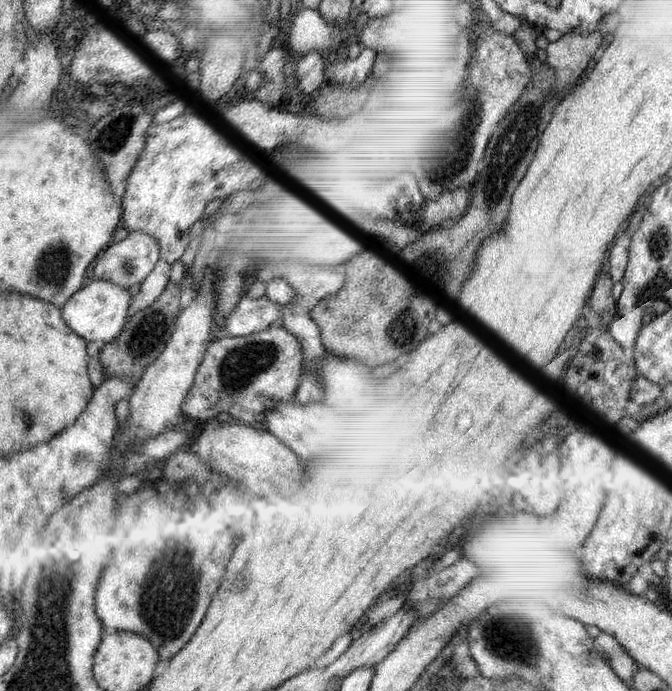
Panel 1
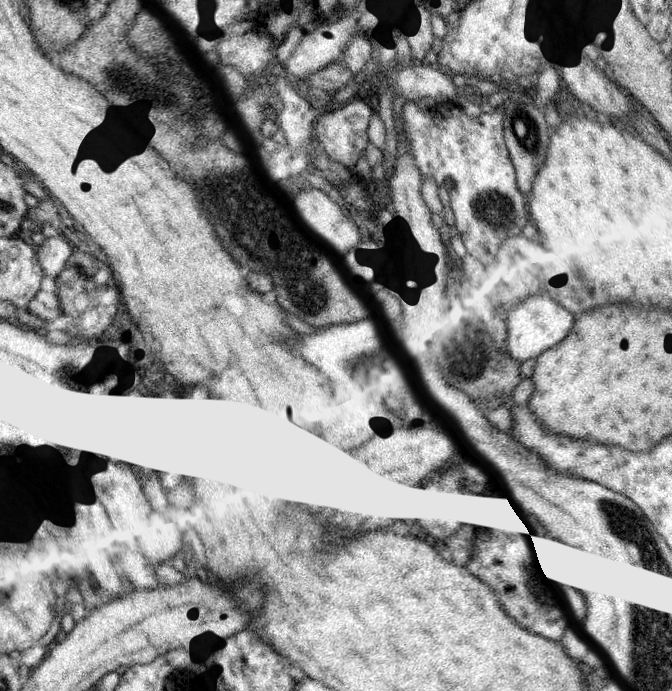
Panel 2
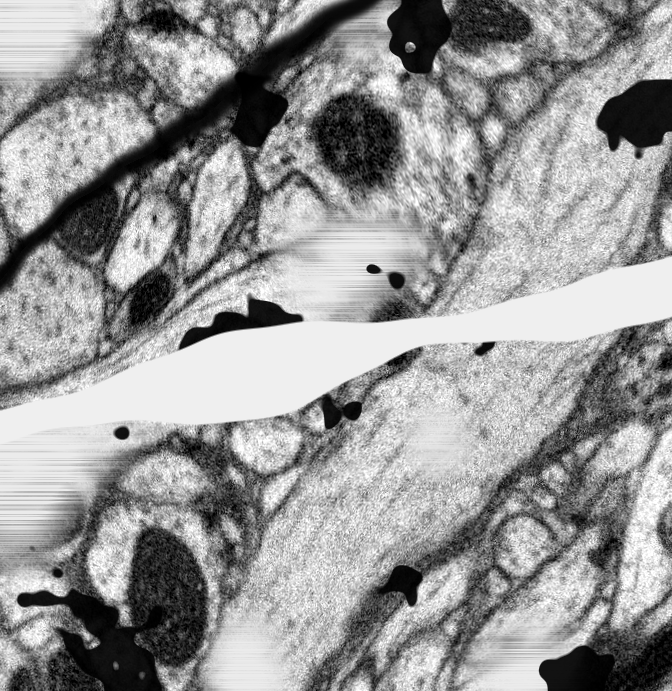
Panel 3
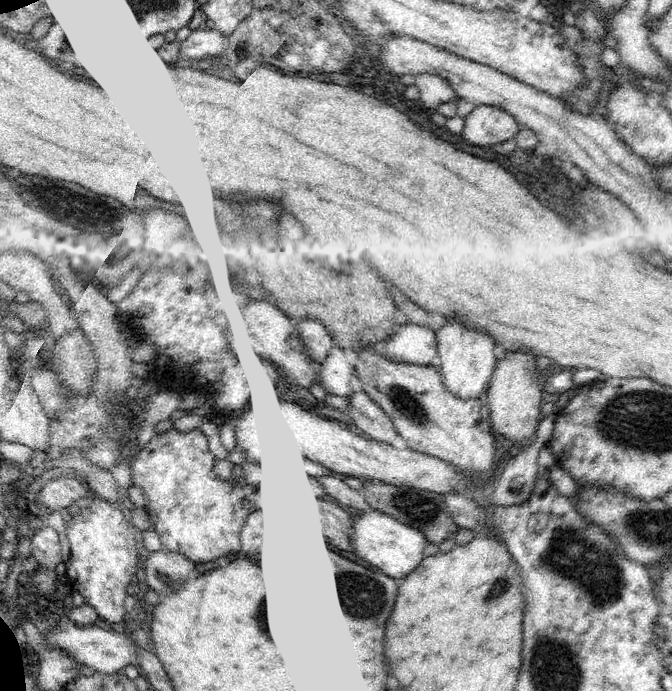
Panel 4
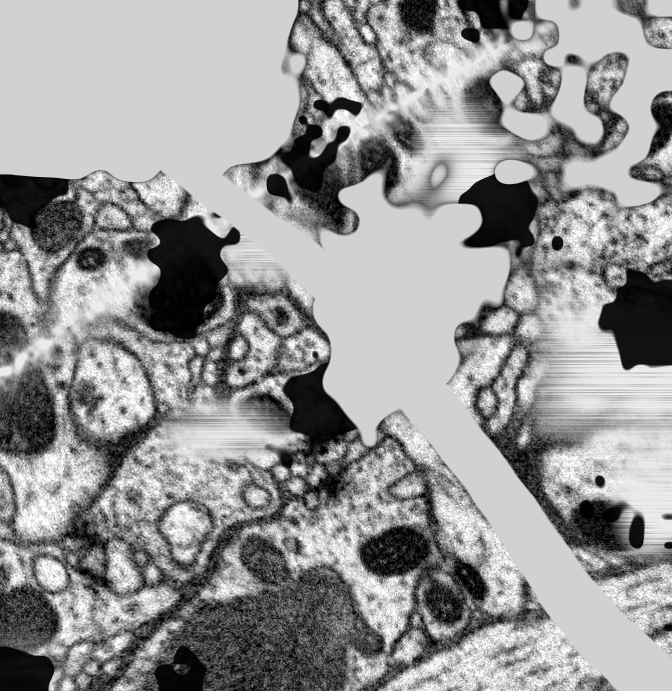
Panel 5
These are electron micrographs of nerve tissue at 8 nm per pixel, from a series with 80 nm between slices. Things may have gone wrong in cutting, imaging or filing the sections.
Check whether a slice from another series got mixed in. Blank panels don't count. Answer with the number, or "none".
5

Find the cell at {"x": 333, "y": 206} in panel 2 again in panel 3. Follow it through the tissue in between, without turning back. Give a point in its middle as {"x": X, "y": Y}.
{"x": 283, "y": 217}

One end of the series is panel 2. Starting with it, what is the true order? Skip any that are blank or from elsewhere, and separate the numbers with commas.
2, 1, 4, 3

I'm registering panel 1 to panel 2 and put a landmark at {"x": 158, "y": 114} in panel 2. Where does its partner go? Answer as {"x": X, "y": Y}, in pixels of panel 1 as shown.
{"x": 508, "y": 175}

